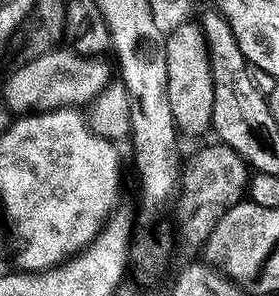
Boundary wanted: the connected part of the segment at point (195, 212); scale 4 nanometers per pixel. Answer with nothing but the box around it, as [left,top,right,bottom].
[174,144,250,244]

